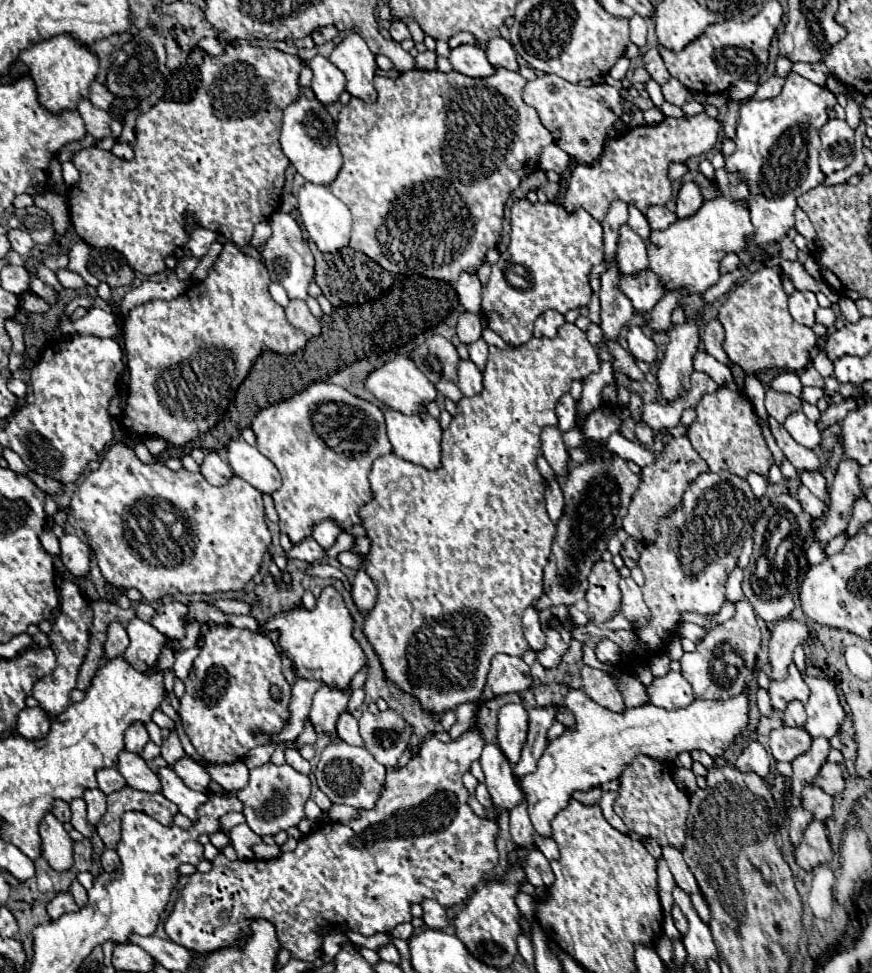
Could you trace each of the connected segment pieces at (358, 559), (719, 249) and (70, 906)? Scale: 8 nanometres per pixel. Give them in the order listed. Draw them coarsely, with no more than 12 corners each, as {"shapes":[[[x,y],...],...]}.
{"shapes":[[[341,553],[339,561],[345,567],[359,571],[363,553]],[[743,173],[647,239],[667,283],[647,327],[669,331],[679,295],[719,281],[727,253],[755,249]],[[69,891],[57,893],[47,905],[53,921],[79,907]]]}

